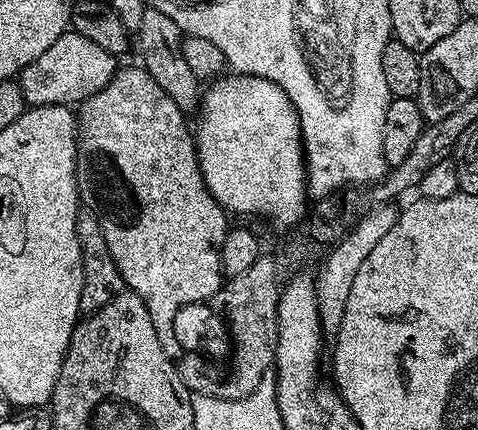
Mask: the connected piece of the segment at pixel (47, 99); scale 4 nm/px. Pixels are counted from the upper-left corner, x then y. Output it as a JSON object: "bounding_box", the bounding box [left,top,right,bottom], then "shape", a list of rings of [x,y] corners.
{"bounding_box":[18,29,118,107],"shape":[[[69,29],[38,60],[30,60],[26,68],[22,68],[18,75],[18,81],[22,88],[22,96],[28,106],[66,106],[75,107],[85,102],[94,92],[102,92],[106,84],[118,69],[117,55],[106,52],[99,44],[86,40],[78,31]]]}

